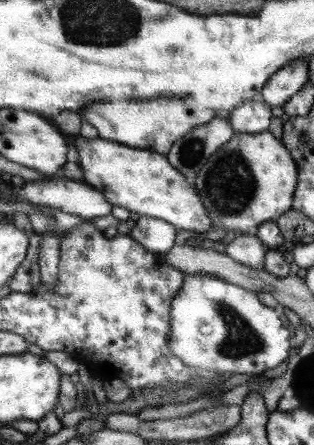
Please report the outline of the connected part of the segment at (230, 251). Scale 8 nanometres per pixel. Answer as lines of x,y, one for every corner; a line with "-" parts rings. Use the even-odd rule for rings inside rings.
231,235
225,238
224,252
239,264
263,269
265,246
253,235

